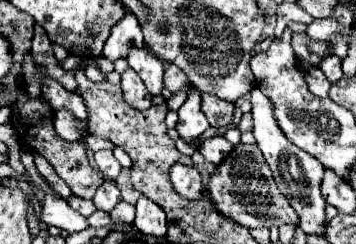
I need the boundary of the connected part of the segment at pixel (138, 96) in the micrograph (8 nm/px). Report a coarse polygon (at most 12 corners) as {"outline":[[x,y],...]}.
{"outline":[[135,70],[121,74],[125,100],[139,110],[151,106],[151,94]]}

